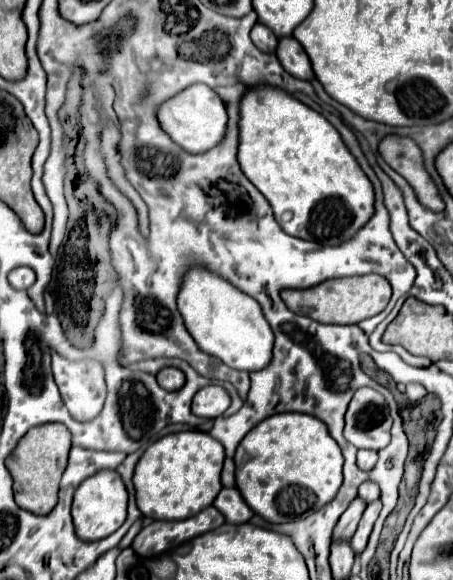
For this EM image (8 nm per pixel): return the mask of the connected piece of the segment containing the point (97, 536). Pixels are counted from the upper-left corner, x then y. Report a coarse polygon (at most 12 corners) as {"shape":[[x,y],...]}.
{"shape":[[99,470],[75,490],[81,540],[101,540],[127,518],[117,470]]}

